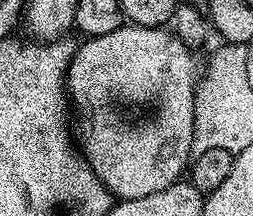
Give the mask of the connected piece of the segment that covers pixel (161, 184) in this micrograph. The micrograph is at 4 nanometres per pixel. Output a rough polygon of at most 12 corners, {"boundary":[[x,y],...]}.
{"boundary":[[124,24],[65,89],[115,199],[164,192],[194,150],[191,47]]}

